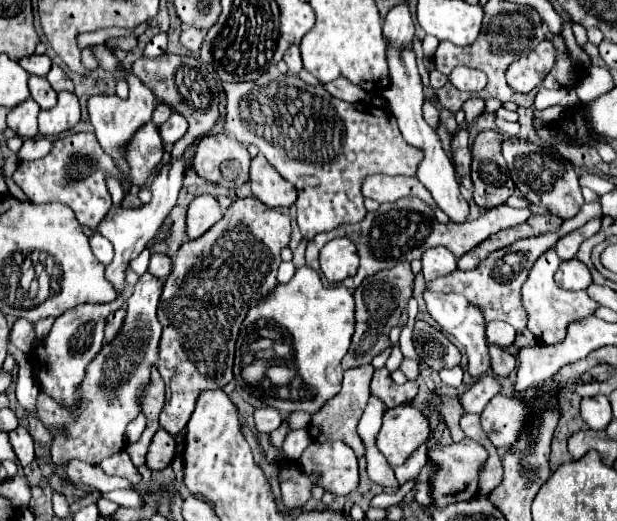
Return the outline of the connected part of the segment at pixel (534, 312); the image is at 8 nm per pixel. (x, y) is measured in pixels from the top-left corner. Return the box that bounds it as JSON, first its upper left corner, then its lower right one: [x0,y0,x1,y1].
[521,249,597,343]

